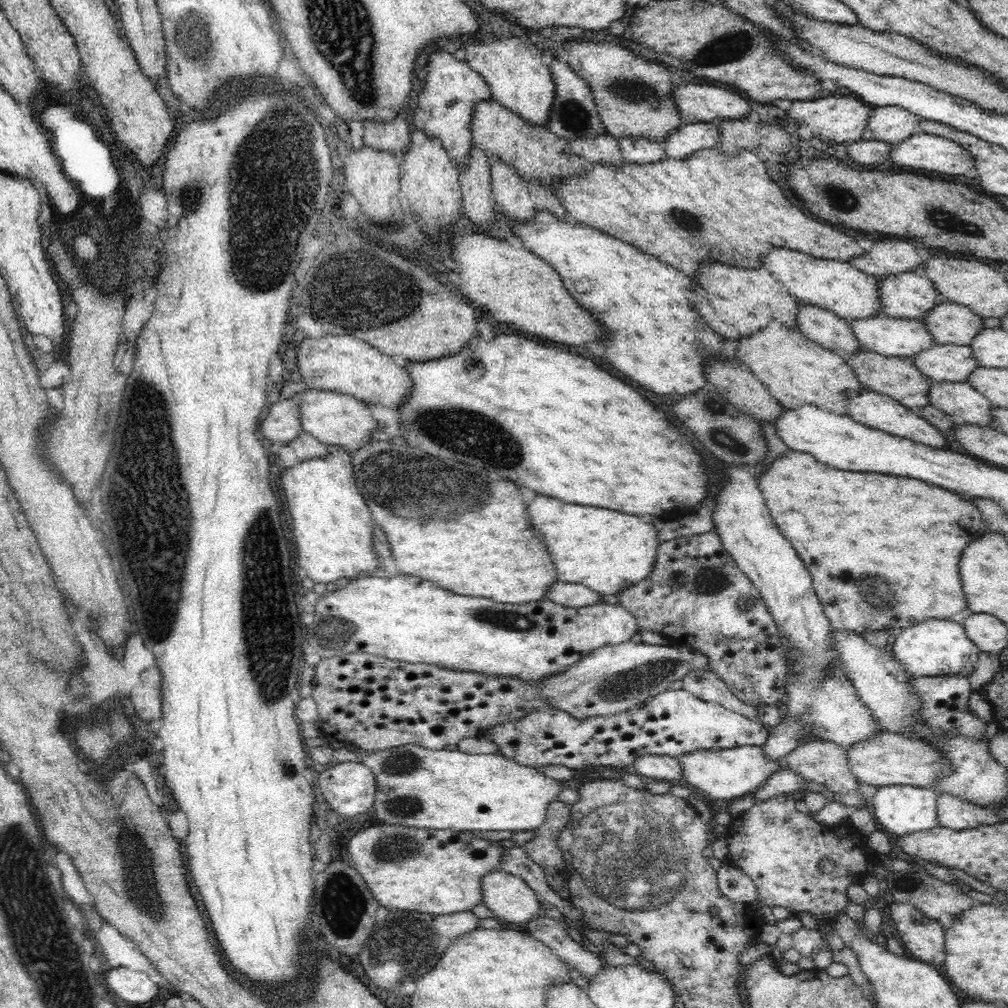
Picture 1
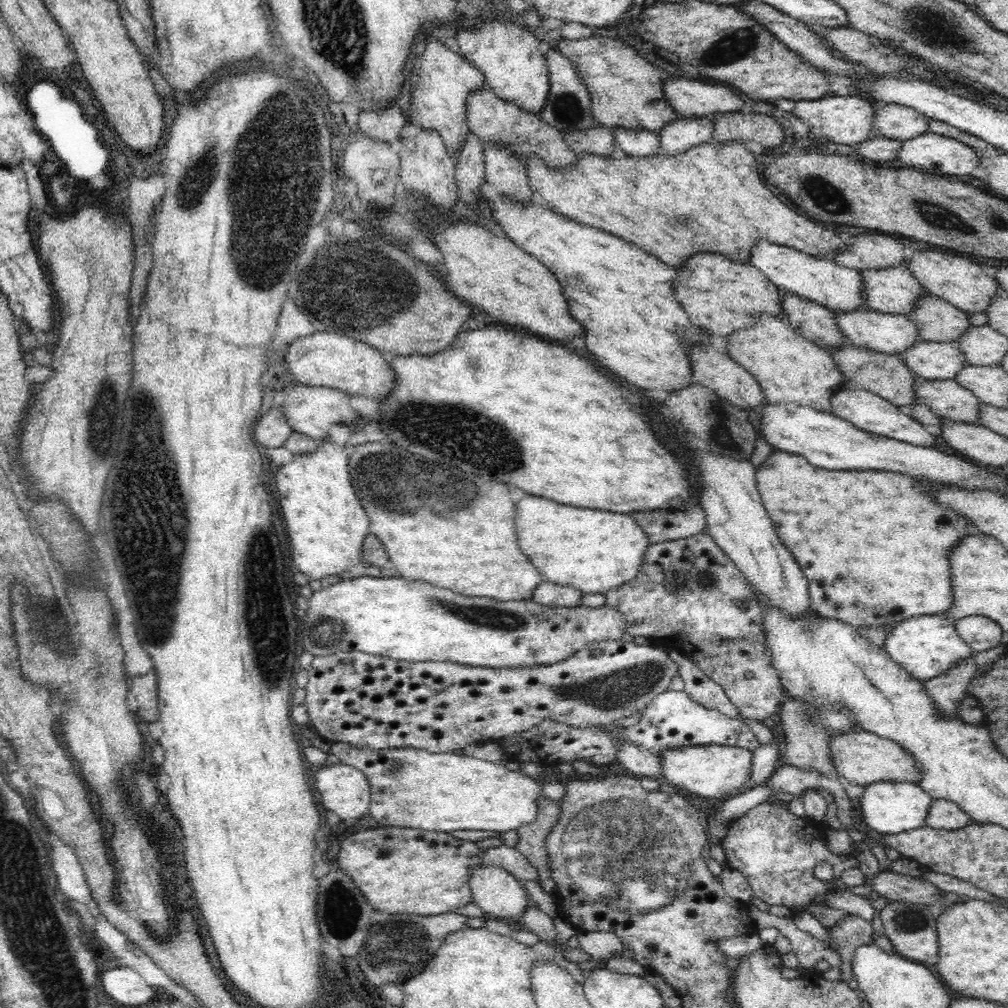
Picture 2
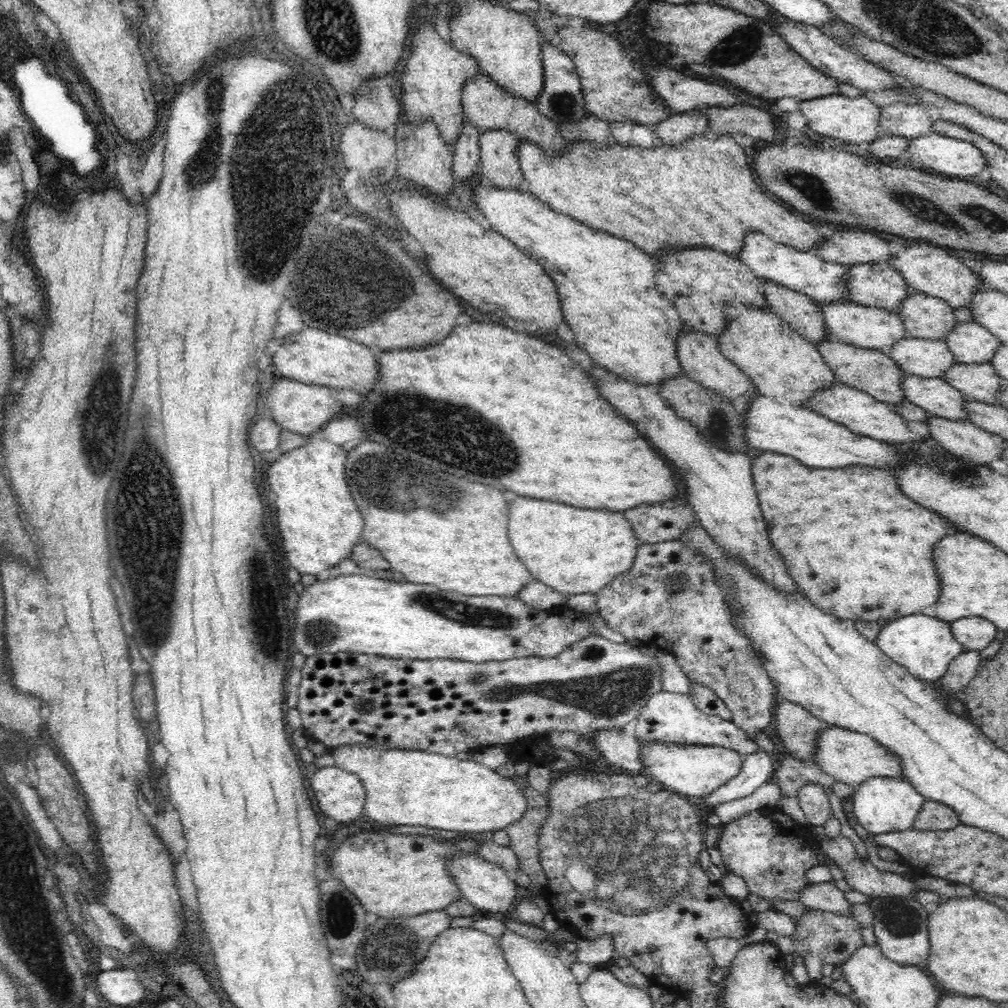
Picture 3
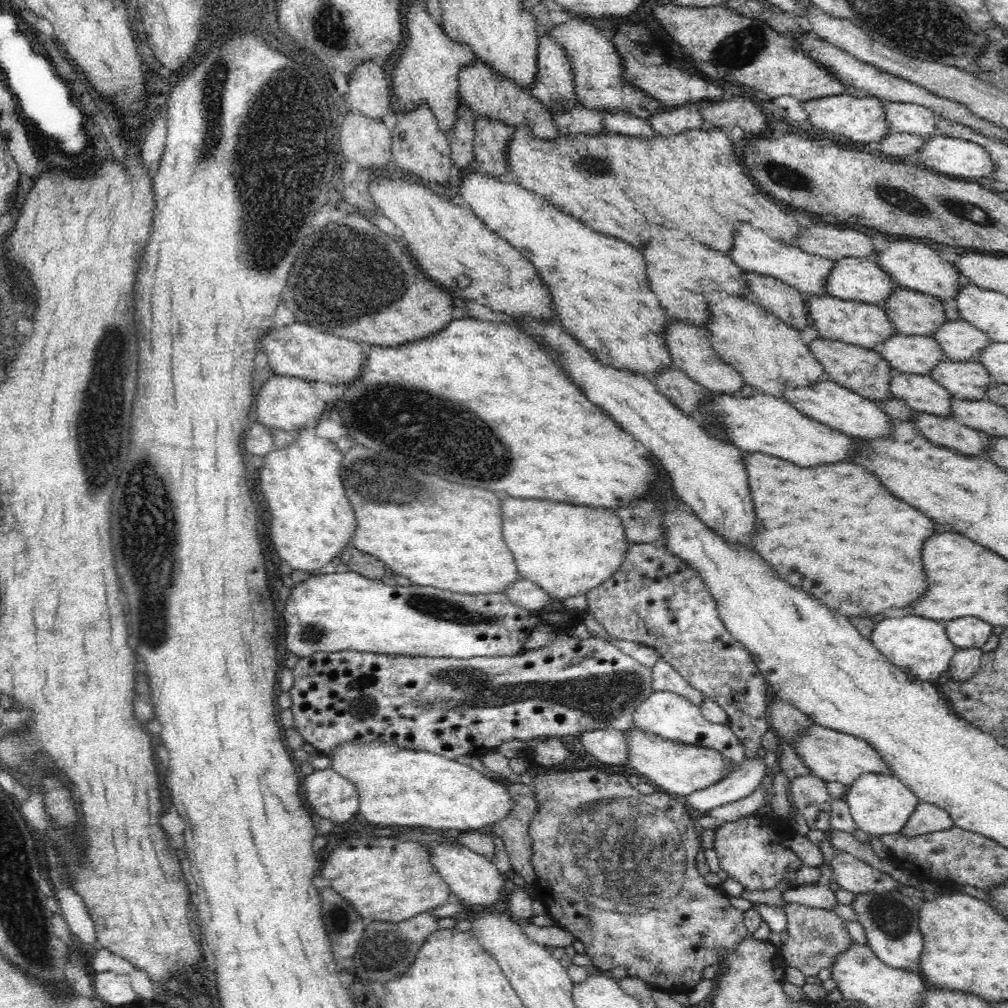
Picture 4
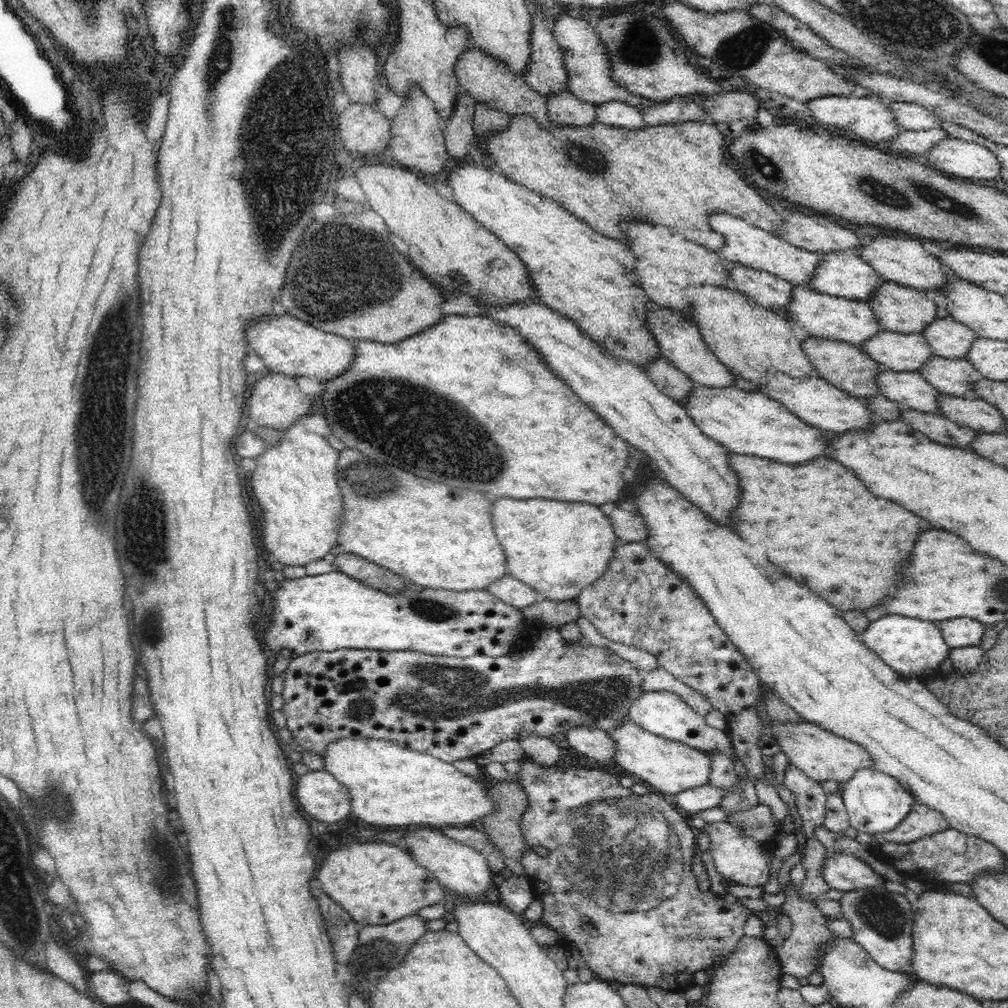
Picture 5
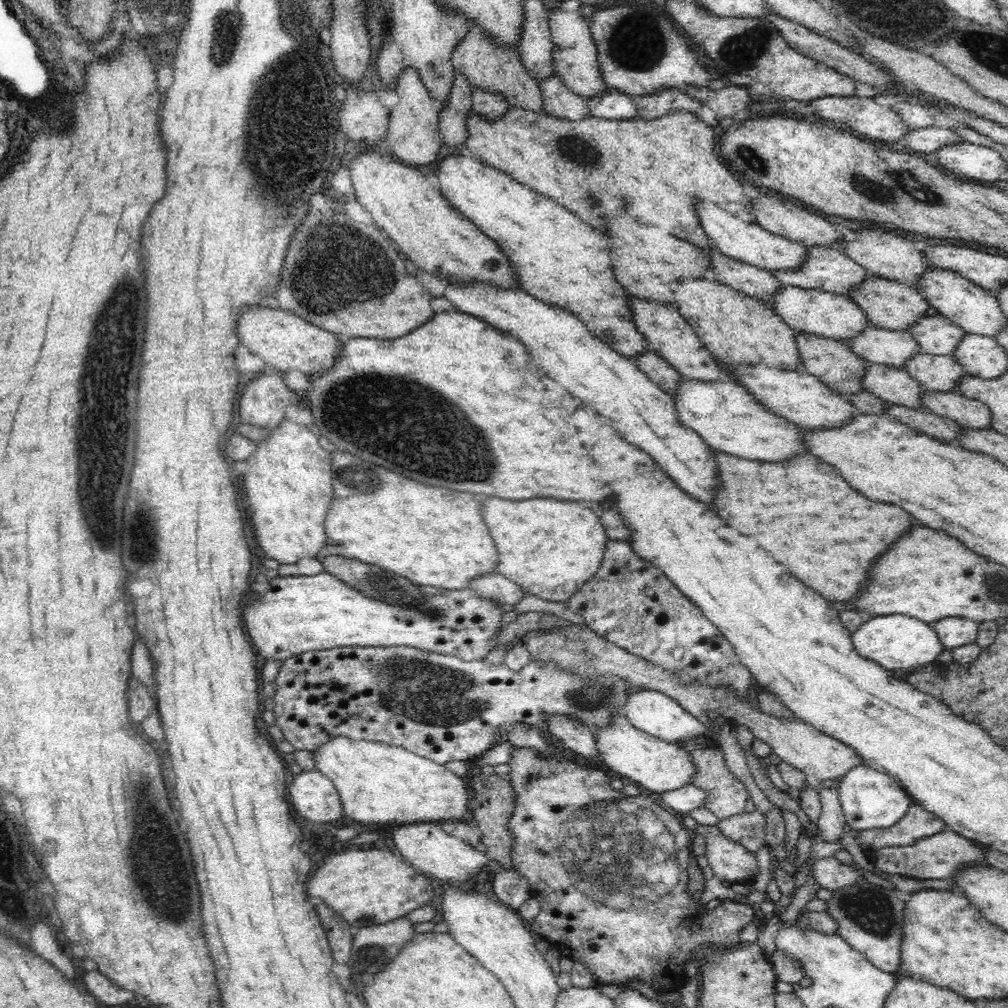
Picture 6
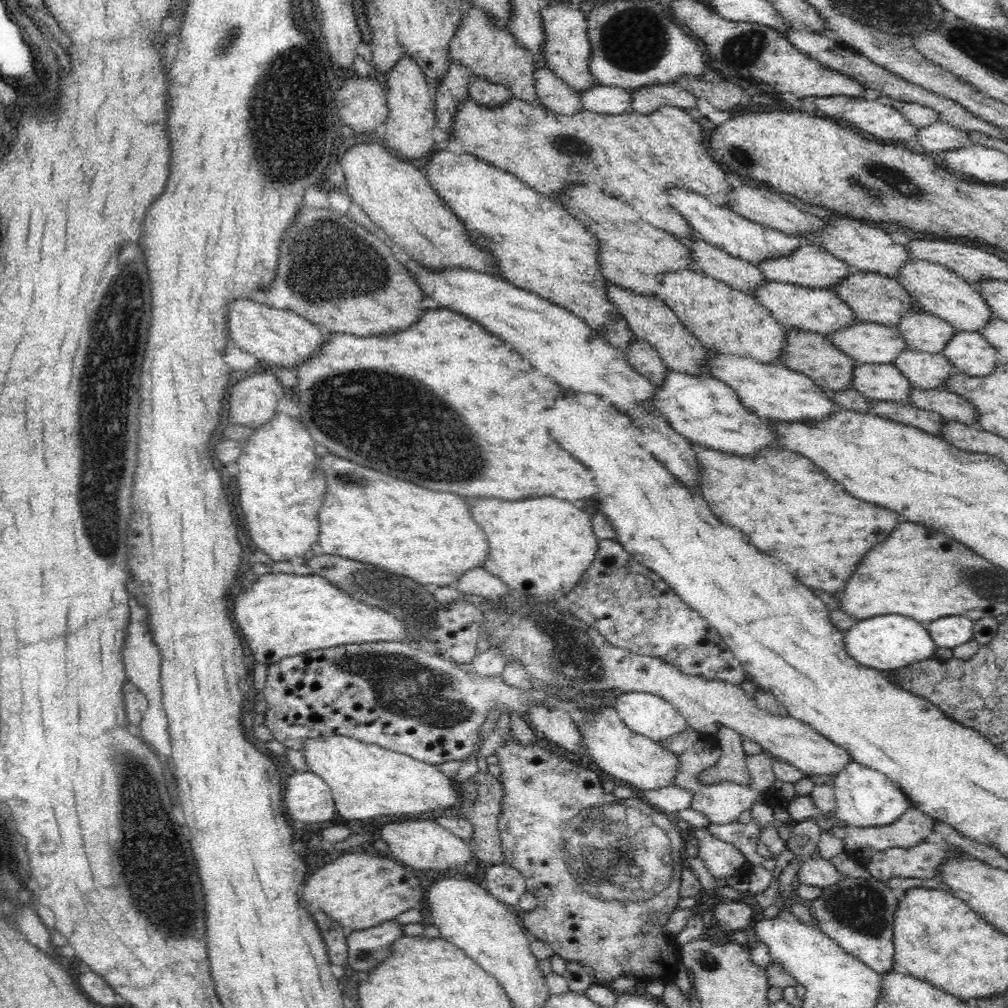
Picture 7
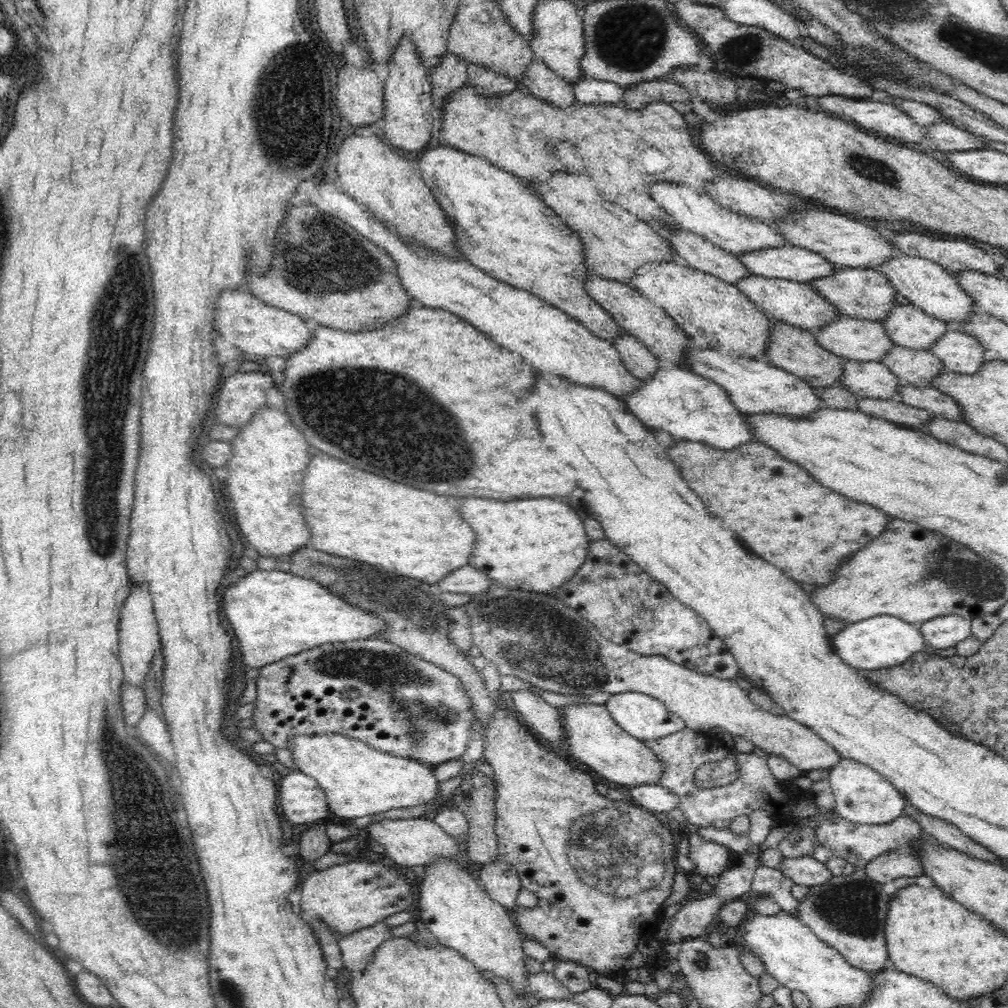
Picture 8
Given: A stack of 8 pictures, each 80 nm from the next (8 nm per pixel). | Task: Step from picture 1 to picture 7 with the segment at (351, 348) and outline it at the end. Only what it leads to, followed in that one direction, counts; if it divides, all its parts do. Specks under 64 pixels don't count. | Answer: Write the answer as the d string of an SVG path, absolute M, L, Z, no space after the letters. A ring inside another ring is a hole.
M238 298L226 307L228 333L232 343L242 352L254 354L262 361L294 370L313 355L324 341L325 332L312 321L294 312L278 310L248 298Z

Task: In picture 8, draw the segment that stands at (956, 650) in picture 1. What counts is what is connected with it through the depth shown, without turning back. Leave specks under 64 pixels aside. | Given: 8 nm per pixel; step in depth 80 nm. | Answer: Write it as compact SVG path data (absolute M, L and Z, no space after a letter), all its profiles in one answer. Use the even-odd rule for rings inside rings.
M873 616L860 622L848 623L831 637L831 645L840 660L856 670L873 671L905 663L914 653L930 649L920 634L920 623L904 622L894 616Z

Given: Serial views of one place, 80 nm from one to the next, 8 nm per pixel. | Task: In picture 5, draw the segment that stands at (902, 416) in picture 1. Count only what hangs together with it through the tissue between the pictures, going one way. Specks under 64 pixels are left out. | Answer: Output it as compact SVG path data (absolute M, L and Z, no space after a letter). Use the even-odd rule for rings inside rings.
M770 369L766 373L766 382L758 385L759 391L768 396L768 399L780 403L784 409L788 409L799 420L830 433L845 433L855 431L871 425L874 414L866 409L861 398L850 396L843 390L828 384L826 380L816 374L801 379Z

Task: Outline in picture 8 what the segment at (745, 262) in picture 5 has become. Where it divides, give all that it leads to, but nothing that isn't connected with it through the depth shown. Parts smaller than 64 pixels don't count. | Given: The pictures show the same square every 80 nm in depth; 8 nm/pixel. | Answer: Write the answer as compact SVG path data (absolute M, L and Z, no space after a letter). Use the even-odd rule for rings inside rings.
M660 181L649 186L649 193L651 198L674 219L675 224L678 224L681 229L700 235L708 242L733 255L738 256L755 250L776 248L787 244L773 226L724 208L712 197L698 194L689 186Z

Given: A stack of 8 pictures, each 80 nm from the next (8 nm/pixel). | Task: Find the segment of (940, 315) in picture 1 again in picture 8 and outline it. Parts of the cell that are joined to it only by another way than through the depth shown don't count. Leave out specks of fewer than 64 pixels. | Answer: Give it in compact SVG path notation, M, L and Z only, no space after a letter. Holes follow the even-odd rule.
M839 268L834 270L828 278L818 278L814 280L810 288L818 290L826 301L830 301L842 315L848 315L857 319L868 319L871 321L881 321L889 315L889 312L896 308L896 290L892 287L888 278L872 269L860 268Z

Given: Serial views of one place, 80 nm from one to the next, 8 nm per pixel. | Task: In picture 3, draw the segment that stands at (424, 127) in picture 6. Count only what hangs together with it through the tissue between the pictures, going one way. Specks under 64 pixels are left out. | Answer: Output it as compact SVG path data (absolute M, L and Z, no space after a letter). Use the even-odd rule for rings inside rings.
M400 120L396 126L394 139L397 146L395 156L398 175L404 180L414 182L414 186L422 190L429 190L430 194L436 194L438 198L439 196L446 197L453 192L452 174L455 154L452 147L448 146L442 138L434 121L411 123L408 120Z

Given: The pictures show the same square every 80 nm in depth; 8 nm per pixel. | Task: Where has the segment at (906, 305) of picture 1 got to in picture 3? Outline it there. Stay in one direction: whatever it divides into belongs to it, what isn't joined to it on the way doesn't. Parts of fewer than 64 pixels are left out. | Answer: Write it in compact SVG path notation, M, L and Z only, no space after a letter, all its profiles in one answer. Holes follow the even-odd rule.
M889 261L854 263L848 267L848 301L898 312L902 300L915 291Z

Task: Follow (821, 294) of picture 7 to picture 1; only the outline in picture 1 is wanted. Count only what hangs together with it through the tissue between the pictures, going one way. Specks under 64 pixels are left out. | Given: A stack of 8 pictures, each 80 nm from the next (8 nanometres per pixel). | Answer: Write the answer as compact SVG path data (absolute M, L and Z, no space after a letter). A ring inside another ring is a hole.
M874 315L870 318L849 321L854 337L863 349L883 354L886 357L908 358L929 349L934 344L932 335L921 321L914 319L892 318L886 315Z

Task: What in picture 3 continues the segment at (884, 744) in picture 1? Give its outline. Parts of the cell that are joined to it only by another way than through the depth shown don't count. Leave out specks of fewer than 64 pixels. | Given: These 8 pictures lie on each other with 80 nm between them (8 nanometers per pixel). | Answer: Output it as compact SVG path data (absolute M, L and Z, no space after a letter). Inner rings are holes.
M828 727L820 729L817 736L814 762L824 770L834 781L841 782L851 787L858 787L868 778L898 778L904 780L900 759L894 757L892 752L886 751L877 740L867 734L860 734L845 728Z

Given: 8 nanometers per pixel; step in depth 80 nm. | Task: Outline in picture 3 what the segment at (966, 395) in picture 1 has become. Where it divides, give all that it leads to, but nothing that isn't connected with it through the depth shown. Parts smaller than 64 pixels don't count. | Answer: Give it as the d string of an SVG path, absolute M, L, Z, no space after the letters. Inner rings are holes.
M906 375L901 380L901 389L906 401L927 412L948 420L967 420L964 404L966 399L959 390L952 388L944 379L922 378Z

